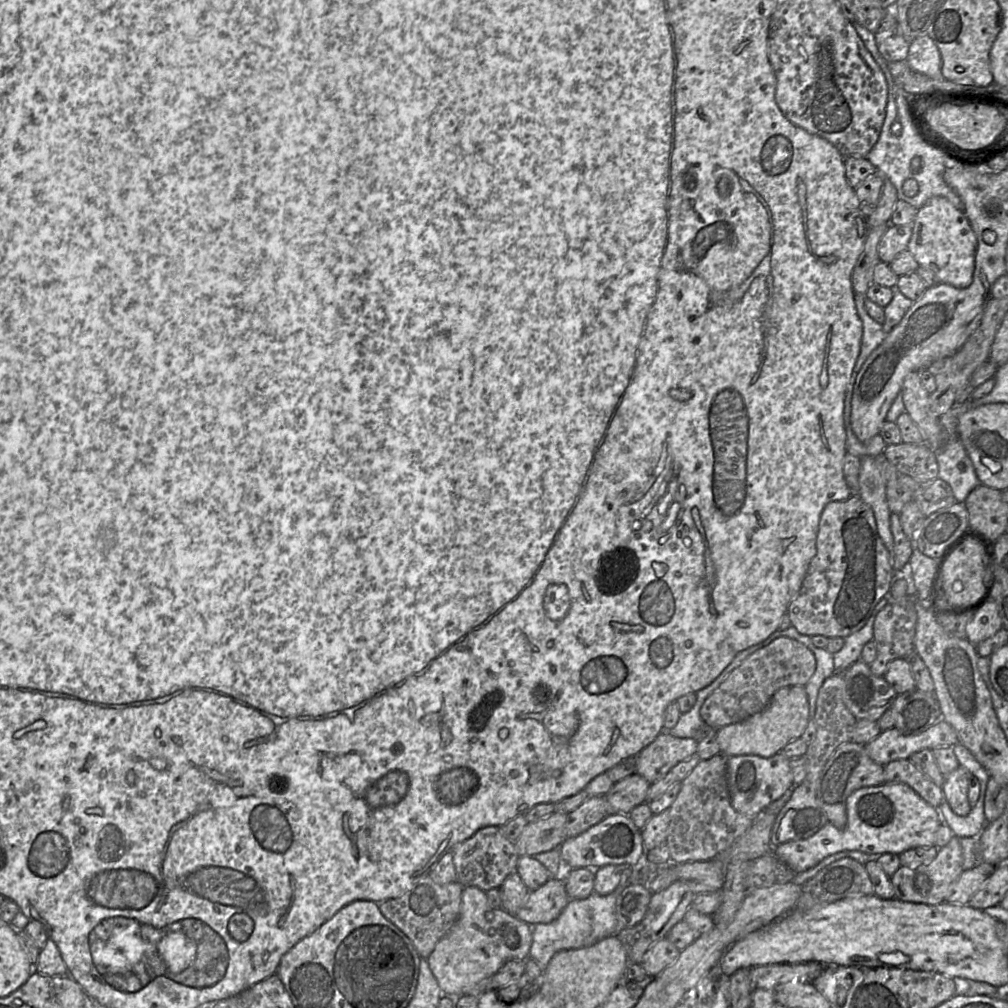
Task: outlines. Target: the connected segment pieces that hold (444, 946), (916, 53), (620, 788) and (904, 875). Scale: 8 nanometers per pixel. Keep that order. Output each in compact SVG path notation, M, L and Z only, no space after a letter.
M478 887L462 891L460 915L450 931L427 958L442 995L477 993L481 983L511 960L525 961L532 944L532 927L503 908L493 908L486 892Z
M927 34L915 38L910 43L906 62L921 74L933 79L944 79L940 51Z
M636 773L614 783L604 795L610 806L610 815L629 814L637 805L647 802L649 787L650 783Z
M953 836L945 846L938 849L936 857L929 863L917 867L900 866L890 877L894 889L894 898L905 902L936 905L945 902L951 884L957 880L963 870L963 854L959 837Z

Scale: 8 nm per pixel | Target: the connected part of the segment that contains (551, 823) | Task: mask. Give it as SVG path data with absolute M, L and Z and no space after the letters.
M553 812L545 818L527 823L514 842L519 857L534 856L554 848L558 849L566 840L567 815L561 812Z

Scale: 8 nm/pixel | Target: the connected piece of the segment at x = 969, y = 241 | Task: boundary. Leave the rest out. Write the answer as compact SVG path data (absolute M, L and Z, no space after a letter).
M932 197L918 209L912 229L907 250L919 266L931 270L939 283L949 284L956 288L970 286L975 269L977 239L963 211L957 209L944 197Z

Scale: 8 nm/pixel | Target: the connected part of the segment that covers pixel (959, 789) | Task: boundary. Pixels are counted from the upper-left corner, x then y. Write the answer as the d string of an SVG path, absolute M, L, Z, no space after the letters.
M959 766L945 776L942 784L944 799L951 809L960 816L966 816L971 811L972 805L968 800L969 770Z

